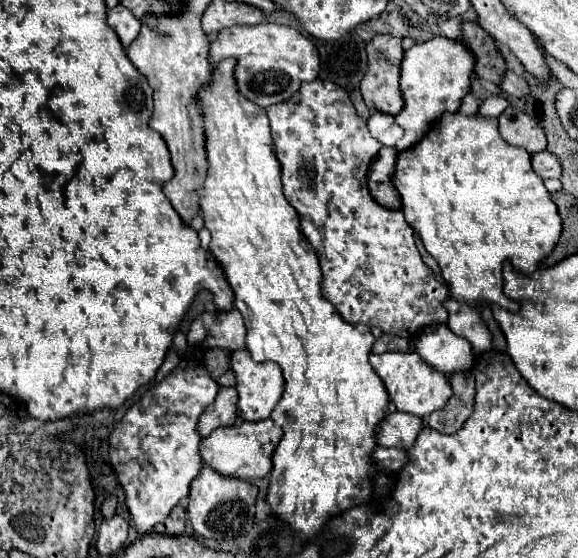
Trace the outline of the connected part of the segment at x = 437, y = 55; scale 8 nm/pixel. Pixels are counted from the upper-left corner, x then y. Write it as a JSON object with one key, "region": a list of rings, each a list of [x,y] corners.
{"region":[[[435,37],[425,43],[417,43],[405,51],[401,65],[401,93],[403,109],[395,115],[395,123],[405,131],[395,149],[405,151],[423,139],[427,129],[441,117],[441,113],[459,111],[461,99],[469,93],[469,77],[473,73],[473,55],[461,47],[461,41],[447,37]]]}

